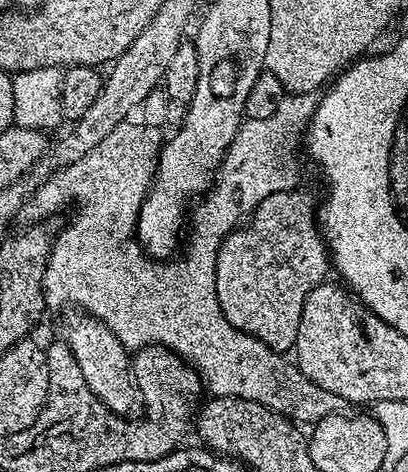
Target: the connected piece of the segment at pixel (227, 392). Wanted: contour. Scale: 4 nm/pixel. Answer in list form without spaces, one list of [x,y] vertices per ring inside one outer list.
[[[313,92],[286,93],[279,100],[279,108],[275,108],[271,116],[261,120],[251,118],[242,121],[235,140],[231,140],[223,160],[217,165],[212,186],[198,201],[202,202],[194,210],[192,207],[191,225],[188,227],[189,243],[186,246],[184,243],[179,256],[168,260],[150,258],[142,251],[136,236],[137,213],[149,195],[149,186],[157,173],[157,158],[165,143],[162,129],[124,121],[86,155],[48,175],[33,191],[31,206],[41,214],[49,214],[68,202],[77,202],[78,210],[77,215],[66,224],[65,231],[53,239],[44,282],[46,303],[50,307],[61,306],[64,302],[82,306],[85,309],[82,311],[88,317],[107,324],[107,328],[119,336],[119,340],[130,352],[142,350],[144,346],[166,346],[168,350],[174,350],[180,358],[196,368],[210,395],[255,400],[255,404],[263,404],[298,424],[316,424],[328,414],[346,413],[347,404],[343,396],[335,396],[335,392],[319,388],[319,384],[312,382],[296,364],[290,359],[288,362],[284,353],[267,348],[267,344],[255,336],[232,326],[227,316],[223,316],[219,308],[219,296],[215,292],[215,264],[221,241],[242,225],[264,198],[275,192],[294,189],[298,185],[297,149],[300,146],[302,149],[309,123],[317,111],[317,100],[318,95]]]

